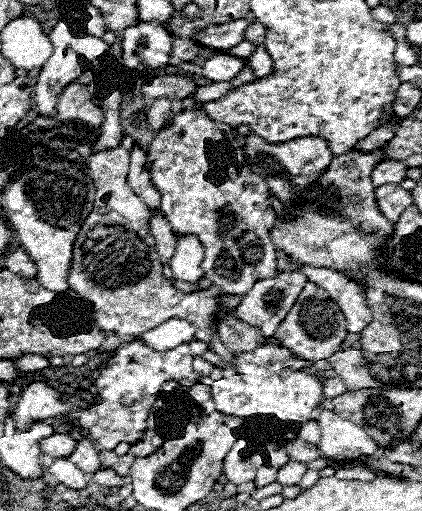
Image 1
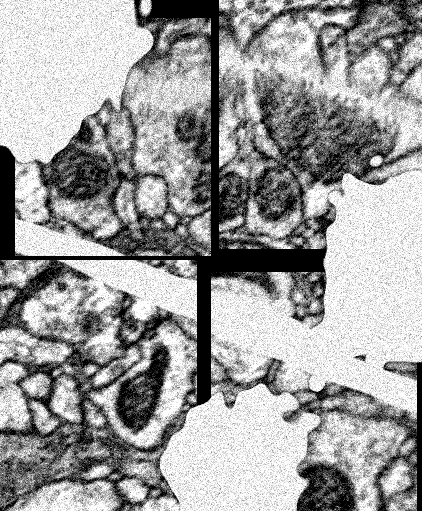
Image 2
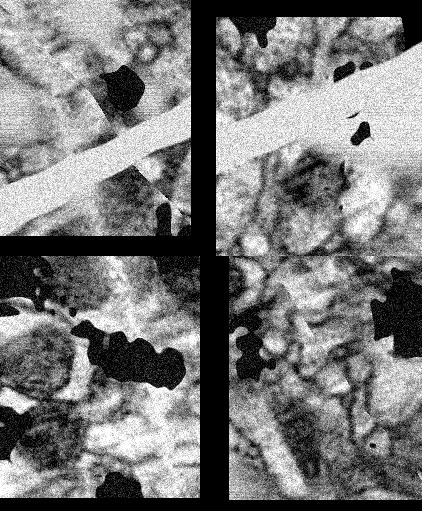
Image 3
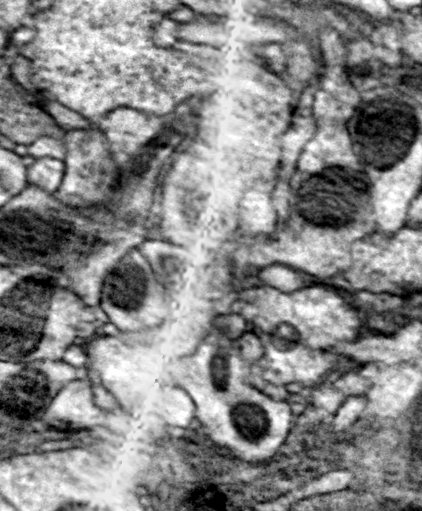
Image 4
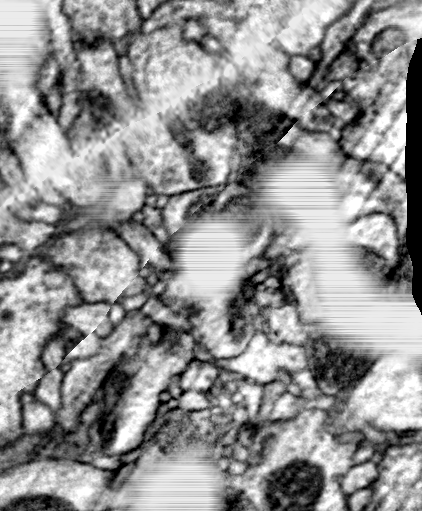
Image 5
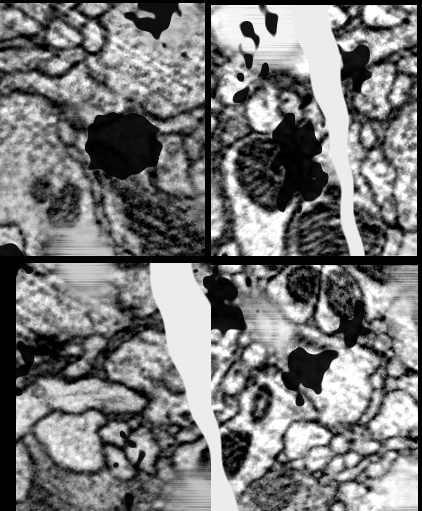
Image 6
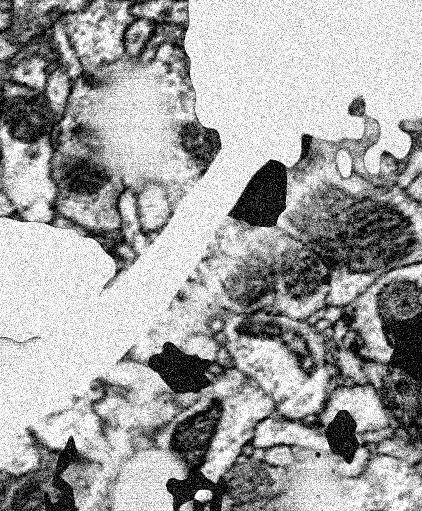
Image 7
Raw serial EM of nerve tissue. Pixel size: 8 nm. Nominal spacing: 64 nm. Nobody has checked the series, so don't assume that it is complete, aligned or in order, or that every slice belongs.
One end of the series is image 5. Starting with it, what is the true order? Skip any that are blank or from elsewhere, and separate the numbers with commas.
5, 3, 7, 2, 6, 4, 1

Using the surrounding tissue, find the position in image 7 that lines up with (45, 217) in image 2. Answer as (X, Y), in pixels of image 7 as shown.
(43, 215)

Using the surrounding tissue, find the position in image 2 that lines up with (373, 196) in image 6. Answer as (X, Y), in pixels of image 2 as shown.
(104, 136)

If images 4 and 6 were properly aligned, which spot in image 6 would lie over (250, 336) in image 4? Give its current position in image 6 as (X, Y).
(236, 366)

